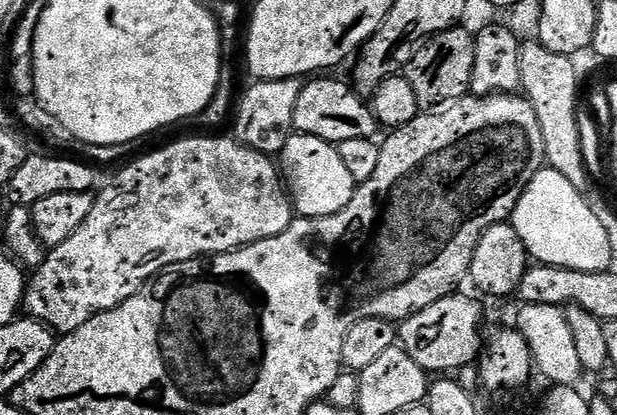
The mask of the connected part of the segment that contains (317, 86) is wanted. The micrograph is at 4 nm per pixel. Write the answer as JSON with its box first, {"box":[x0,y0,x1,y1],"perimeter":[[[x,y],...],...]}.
{"box":[293,78,378,144],"perimeter":[[[312,78],[301,87],[298,102],[294,102],[293,129],[301,136],[322,138],[328,144],[341,144],[350,138],[376,140],[378,125],[369,101],[356,91],[347,79]]]}

